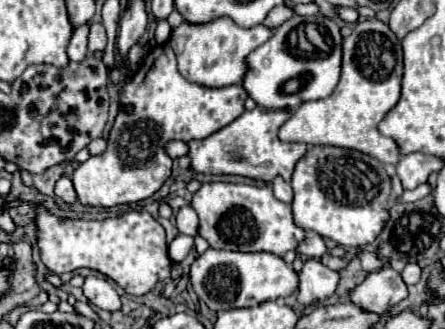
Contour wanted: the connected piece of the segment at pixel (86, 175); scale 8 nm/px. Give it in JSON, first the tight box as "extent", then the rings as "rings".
{"extent":[72,43,246,207],"rings":[[[168,43],[156,45],[120,95],[122,103],[134,105],[134,113],[120,111],[108,135],[108,149],[76,167],[72,183],[78,201],[88,207],[114,207],[148,199],[170,177],[172,159],[166,155],[164,145],[172,139],[204,139],[226,127],[244,113],[246,97],[242,85],[210,89],[186,81],[178,73],[172,47]]]}

